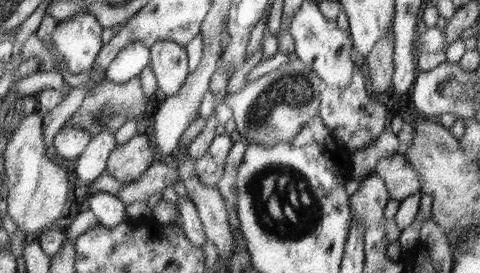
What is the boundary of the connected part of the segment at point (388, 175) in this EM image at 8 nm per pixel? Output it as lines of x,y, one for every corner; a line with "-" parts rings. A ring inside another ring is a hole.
403,150
379,160
375,175
385,181
391,199
402,201
421,192
422,175
403,154

